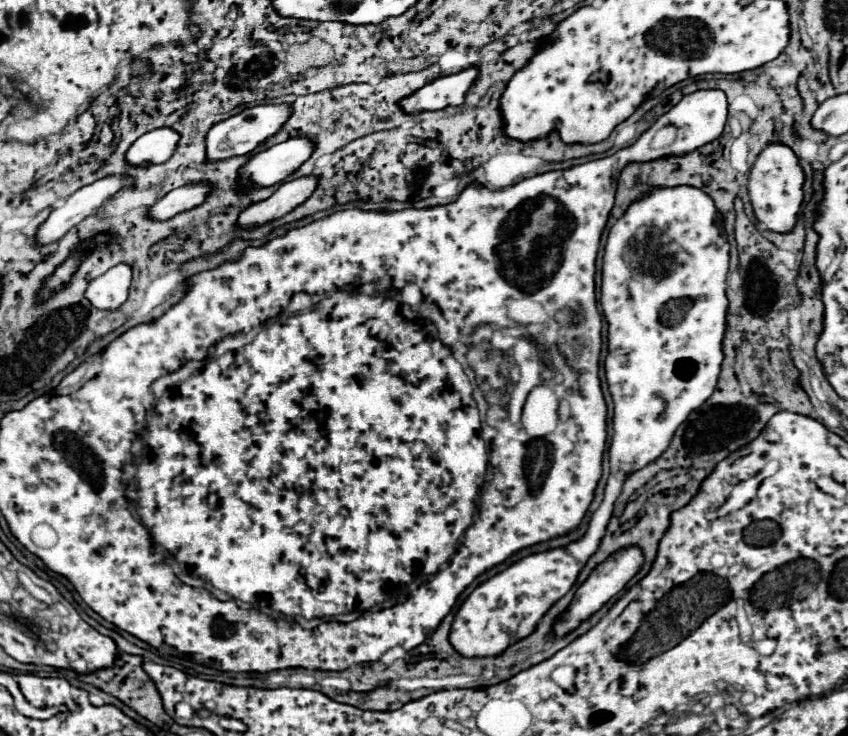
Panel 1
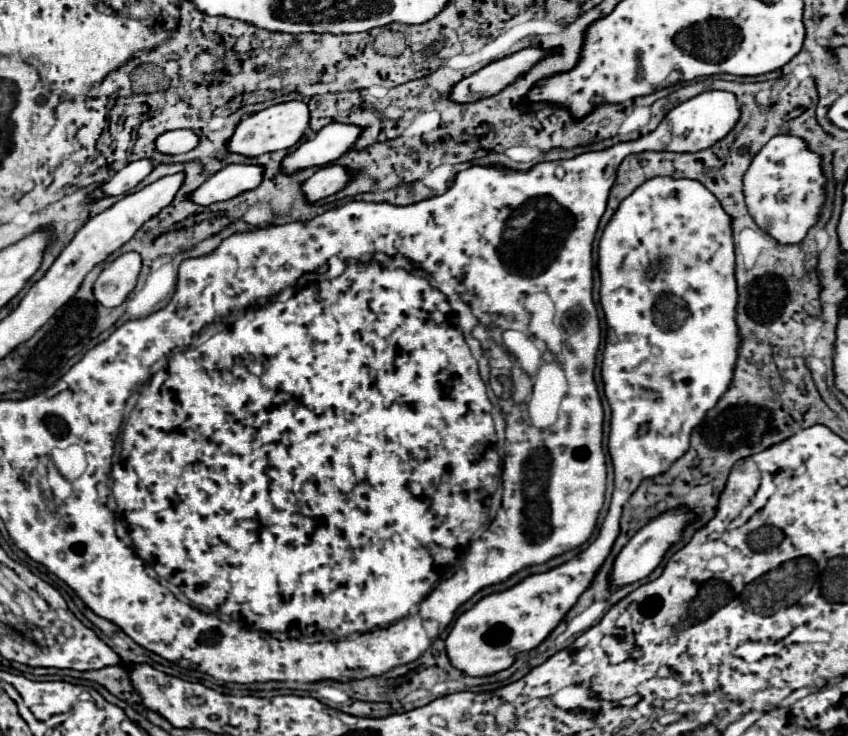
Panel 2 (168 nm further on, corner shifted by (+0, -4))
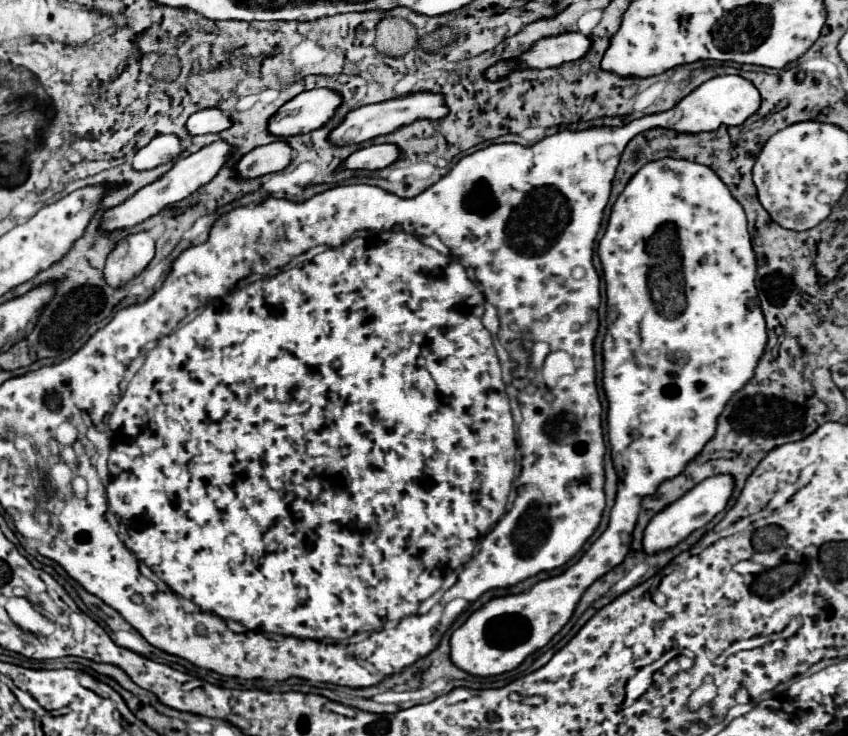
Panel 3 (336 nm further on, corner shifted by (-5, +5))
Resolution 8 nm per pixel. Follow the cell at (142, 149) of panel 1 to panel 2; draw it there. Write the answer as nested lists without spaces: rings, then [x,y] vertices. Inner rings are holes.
[[[177,129],[177,131],[163,133],[155,143],[161,153],[177,155],[177,153],[187,153],[195,149],[199,145],[199,137],[191,129]]]

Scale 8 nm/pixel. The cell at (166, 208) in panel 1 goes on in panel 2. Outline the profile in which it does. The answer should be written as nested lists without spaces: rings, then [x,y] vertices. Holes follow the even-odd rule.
[[[227,165],[225,169],[211,175],[195,193],[191,193],[191,201],[199,205],[211,205],[233,199],[259,187],[263,181],[263,171],[265,169],[261,169],[261,165]]]

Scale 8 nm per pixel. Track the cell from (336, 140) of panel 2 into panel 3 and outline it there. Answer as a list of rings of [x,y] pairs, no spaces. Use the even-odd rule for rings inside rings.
[[[430,92],[410,94],[410,96],[404,96],[404,98],[394,98],[394,100],[368,104],[368,106],[350,110],[348,116],[344,116],[344,120],[334,130],[330,130],[328,140],[332,144],[338,144],[338,146],[360,144],[360,142],[372,140],[372,138],[376,138],[380,134],[390,134],[390,132],[398,130],[400,126],[410,124],[414,120],[420,120],[420,118],[436,120],[436,118],[442,118],[442,116],[446,116],[446,104],[444,104],[444,98],[440,94],[430,94]]]

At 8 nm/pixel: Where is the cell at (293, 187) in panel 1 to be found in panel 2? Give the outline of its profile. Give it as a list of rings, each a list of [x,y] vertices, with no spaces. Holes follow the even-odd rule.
[[[325,165],[321,167],[313,177],[309,177],[301,191],[305,193],[307,201],[315,203],[323,197],[329,197],[329,195],[335,195],[337,191],[341,191],[347,183],[351,181],[349,177],[349,169],[345,169],[343,165]]]

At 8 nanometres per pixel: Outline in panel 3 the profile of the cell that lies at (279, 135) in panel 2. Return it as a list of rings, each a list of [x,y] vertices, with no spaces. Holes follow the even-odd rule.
[[[314,88],[300,92],[292,100],[280,106],[280,110],[268,120],[268,132],[276,138],[288,138],[296,134],[308,134],[324,126],[334,108],[338,108],[342,98],[328,88]]]

